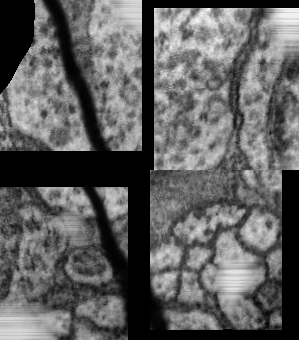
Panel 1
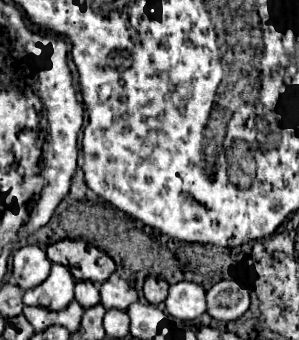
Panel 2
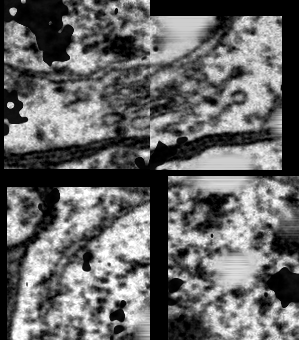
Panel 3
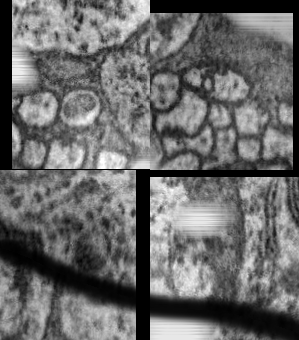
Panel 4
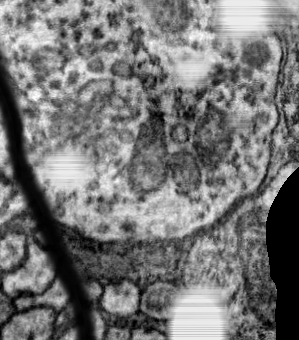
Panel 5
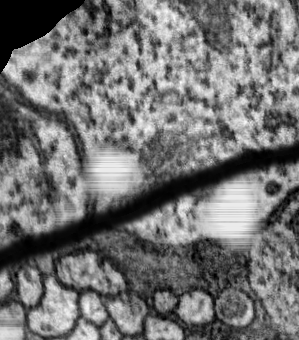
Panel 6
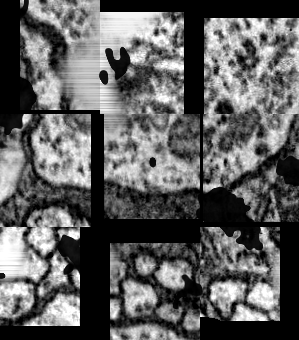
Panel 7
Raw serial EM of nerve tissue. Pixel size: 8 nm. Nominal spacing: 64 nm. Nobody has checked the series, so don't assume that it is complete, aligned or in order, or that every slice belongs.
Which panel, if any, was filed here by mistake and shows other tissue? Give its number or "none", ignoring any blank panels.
3

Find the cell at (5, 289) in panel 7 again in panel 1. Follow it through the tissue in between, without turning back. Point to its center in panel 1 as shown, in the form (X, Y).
(244, 316)

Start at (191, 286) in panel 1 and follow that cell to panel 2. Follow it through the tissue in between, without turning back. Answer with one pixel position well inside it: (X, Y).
(91, 331)

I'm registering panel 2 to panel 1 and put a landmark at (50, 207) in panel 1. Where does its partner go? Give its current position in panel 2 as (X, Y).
(266, 237)

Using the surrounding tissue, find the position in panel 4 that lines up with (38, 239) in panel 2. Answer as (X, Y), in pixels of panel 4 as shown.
(172, 64)

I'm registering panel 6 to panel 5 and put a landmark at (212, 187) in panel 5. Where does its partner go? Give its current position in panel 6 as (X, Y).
(260, 183)

